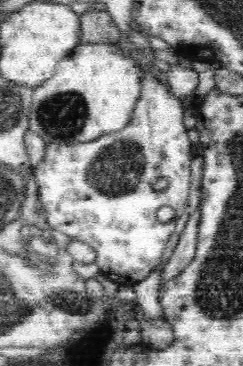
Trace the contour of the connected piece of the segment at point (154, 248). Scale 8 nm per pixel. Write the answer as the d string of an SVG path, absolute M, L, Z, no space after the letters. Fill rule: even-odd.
M146 62L145 67L151 67L153 72L144 72L140 78L140 98L126 127L87 143L48 143L43 162L32 170L39 201L47 212L46 220L50 227L92 247L96 251L95 263L100 274L112 282L130 287L148 277L161 264L164 250L175 232L176 222L187 211L190 162L194 157L190 153L193 143L188 139L182 101L171 95L153 63ZM157 178L168 180L167 189L154 191L152 183ZM162 206L174 209L175 217L169 222L160 222L156 217L156 212Z

